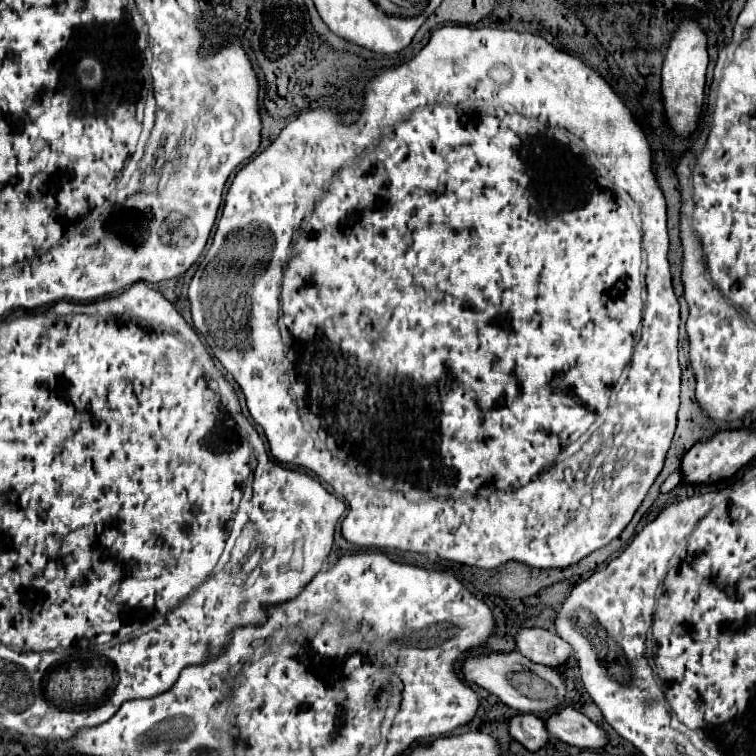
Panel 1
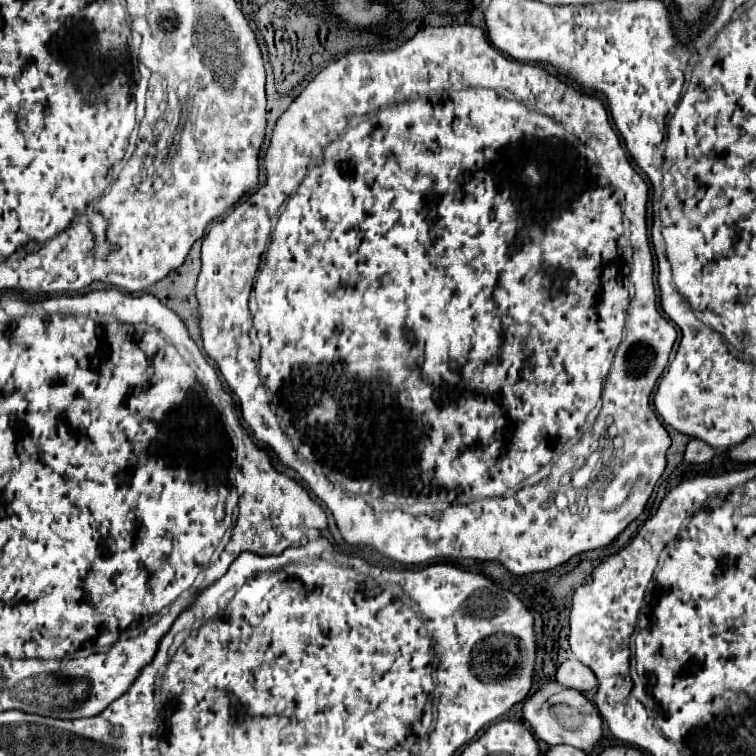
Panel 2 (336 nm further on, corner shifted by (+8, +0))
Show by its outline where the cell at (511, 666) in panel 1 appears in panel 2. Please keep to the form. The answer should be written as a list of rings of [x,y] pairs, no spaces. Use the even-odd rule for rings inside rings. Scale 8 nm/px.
[[[557,682],[543,684],[531,698],[523,702],[523,716],[535,730],[537,738],[547,742],[549,746],[569,744],[585,752],[593,752],[593,748],[603,738],[603,720],[597,708],[577,690],[565,688]]]

